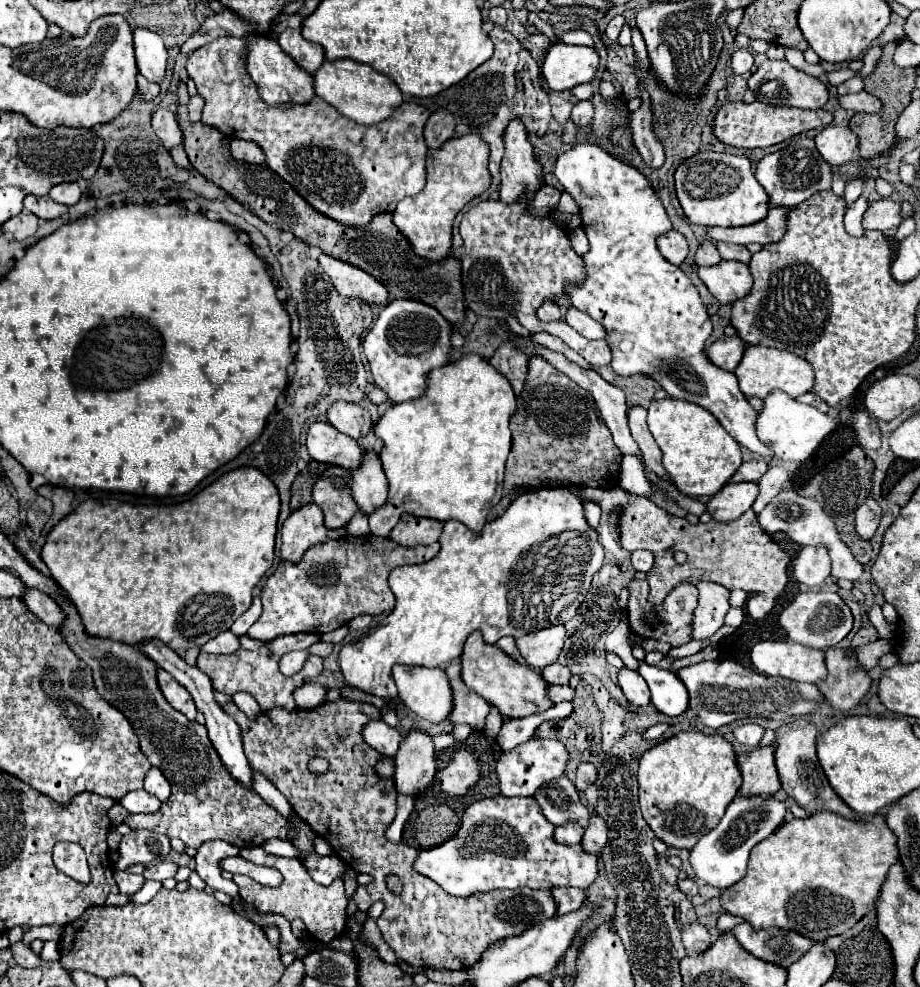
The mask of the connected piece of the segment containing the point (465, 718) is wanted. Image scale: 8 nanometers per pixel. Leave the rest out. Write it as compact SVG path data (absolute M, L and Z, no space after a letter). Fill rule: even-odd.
M455 660L445 668L445 674L449 676L451 688L453 688L453 712L449 714L449 722L465 722L475 730L481 730L485 724L485 716L489 714L489 704L469 690L461 680L461 664Z

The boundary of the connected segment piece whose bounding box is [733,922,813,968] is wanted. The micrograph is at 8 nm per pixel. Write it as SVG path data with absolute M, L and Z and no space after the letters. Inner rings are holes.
M749 922L735 926L733 934L749 954L765 962L773 962L781 968L789 968L793 962L805 956L805 952L809 952L809 948L813 946L809 938L797 932L783 928L755 930Z

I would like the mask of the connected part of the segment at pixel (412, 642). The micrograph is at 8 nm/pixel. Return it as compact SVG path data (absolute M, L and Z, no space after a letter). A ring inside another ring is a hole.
M543 488L543 490L537 490L537 492L523 492L521 496L517 496L511 502L511 506L507 508L507 512L503 516L487 522L481 532L473 532L471 528L467 528L465 524L461 524L457 520L447 520L447 522L443 522L443 534L439 538L439 544L441 544L441 550L439 550L439 554L433 560L423 562L423 564L415 564L415 566L399 566L399 568L395 568L389 574L389 586L391 586L391 592L397 598L397 604L395 604L393 612L389 616L385 616L375 626L373 632L369 630L361 640L345 644L341 648L341 652L339 652L339 666L341 666L341 672L343 672L343 678L345 678L347 686L353 686L353 688L359 688L363 692L375 694L379 698L395 698L397 690L395 690L395 684L391 680L391 666L395 662L407 664L407 666L429 666L429 668L435 668L435 666L443 666L443 664L459 658L461 652L463 652L465 638L473 630L479 630L487 644L495 644L503 636L521 638L521 636L525 636L529 632L535 632L535 630L541 630L541 628L565 624L569 620L569 616L573 616L573 604L581 604L585 594L589 592L591 580L599 572L599 568L603 566L603 556L605 556L605 550L599 544L599 536L597 536L595 528L589 528L589 522L585 520L583 502L577 496L573 496L567 488Z

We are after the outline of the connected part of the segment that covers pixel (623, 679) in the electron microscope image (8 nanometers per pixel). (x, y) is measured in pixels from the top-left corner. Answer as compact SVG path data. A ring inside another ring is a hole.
M623 668L619 672L619 686L627 698L627 702L635 708L647 708L649 706L649 688L645 684L645 680L637 674L637 672L631 672L627 668Z

